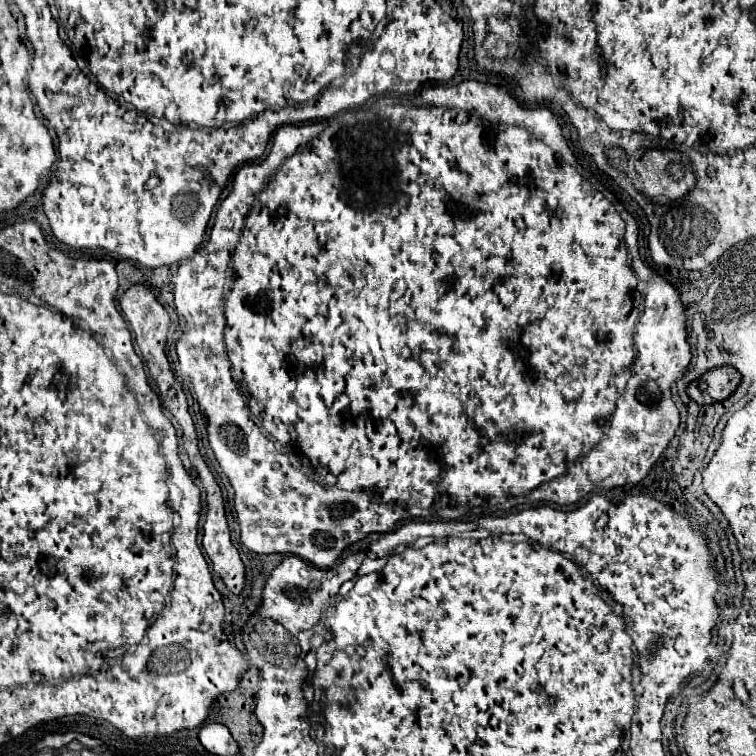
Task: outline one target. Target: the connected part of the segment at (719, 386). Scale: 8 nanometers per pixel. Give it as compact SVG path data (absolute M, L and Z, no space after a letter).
M718 366L698 380L690 382L686 394L698 404L714 404L726 400L740 384L740 372L734 366Z

